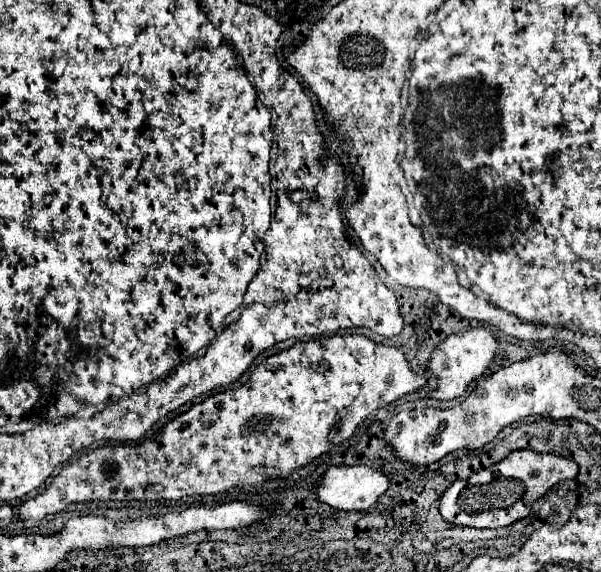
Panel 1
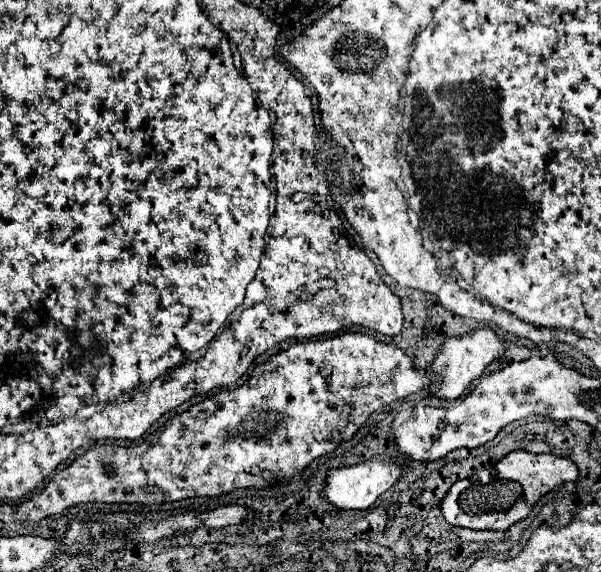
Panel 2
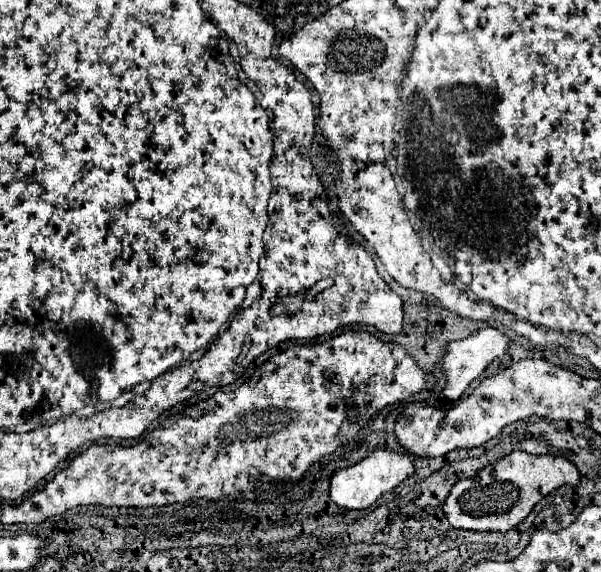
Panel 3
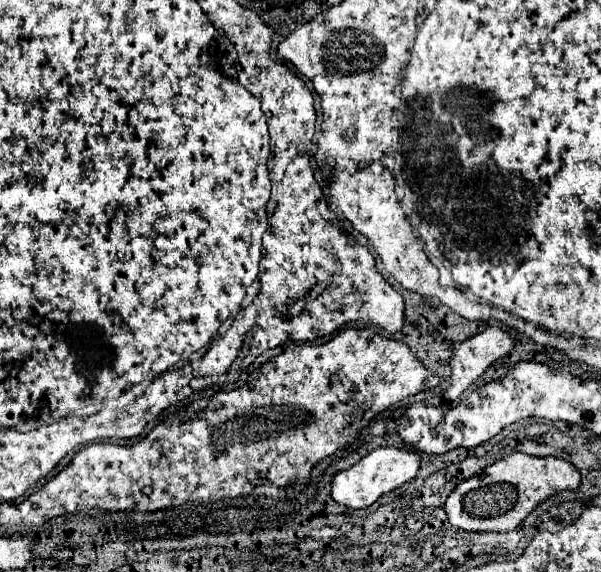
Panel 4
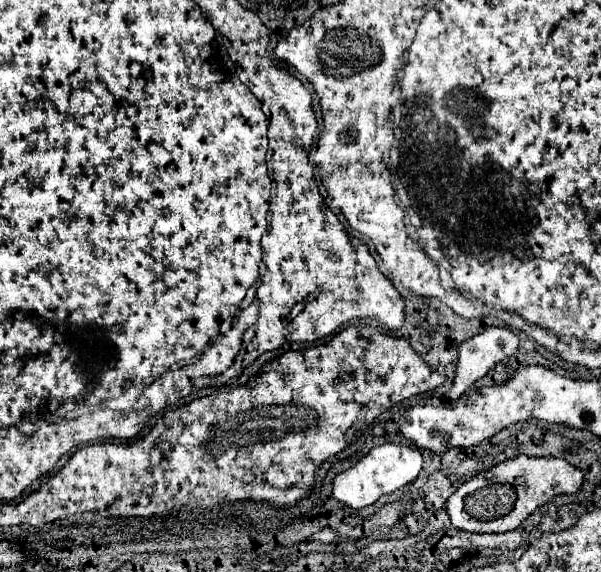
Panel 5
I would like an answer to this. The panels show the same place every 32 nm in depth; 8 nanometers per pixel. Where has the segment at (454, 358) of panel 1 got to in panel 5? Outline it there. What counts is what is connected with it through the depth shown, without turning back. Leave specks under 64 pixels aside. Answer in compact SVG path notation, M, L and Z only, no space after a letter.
M488 326L482 334L460 344L454 386L448 392L450 400L460 398L476 380L486 376L504 358L516 356L520 350L520 336L508 328Z

